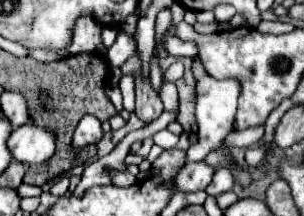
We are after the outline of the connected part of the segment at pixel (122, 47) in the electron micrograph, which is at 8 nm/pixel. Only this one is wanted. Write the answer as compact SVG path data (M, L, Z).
M121 32L115 44L107 50L107 60L111 62L111 66L121 66L129 56L133 56L133 52L135 52L135 42Z

